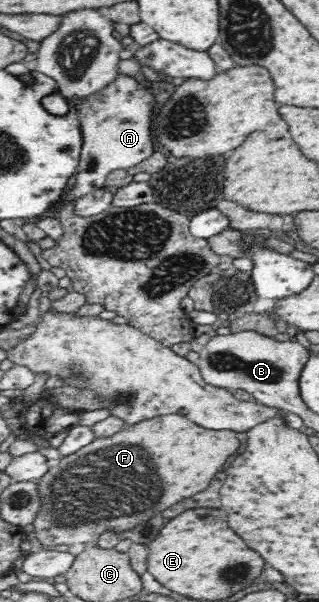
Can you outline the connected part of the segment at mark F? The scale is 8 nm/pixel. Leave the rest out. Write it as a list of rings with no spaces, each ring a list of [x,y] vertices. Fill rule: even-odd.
[[[180,414],[163,415],[131,424],[130,427],[111,435],[97,437],[60,459],[57,466],[50,467],[40,479],[36,488],[41,500],[32,526],[33,533],[44,545],[92,545],[106,532],[125,532],[140,523],[147,522],[160,511],[174,503],[198,494],[208,488],[230,455],[240,449],[240,439],[230,430],[209,430]]]

